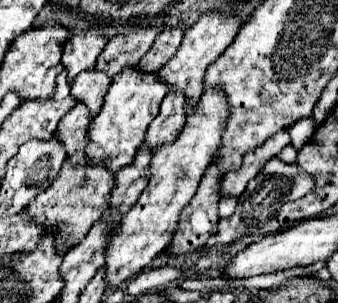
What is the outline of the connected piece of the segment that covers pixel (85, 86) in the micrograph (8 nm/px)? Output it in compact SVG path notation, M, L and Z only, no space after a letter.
M95 69L89 73L81 73L77 75L77 81L73 81L71 85L71 93L73 99L77 103L87 105L89 109L89 117L97 117L101 105L103 105L103 97L109 89L109 77L105 77L105 73L97 73Z

